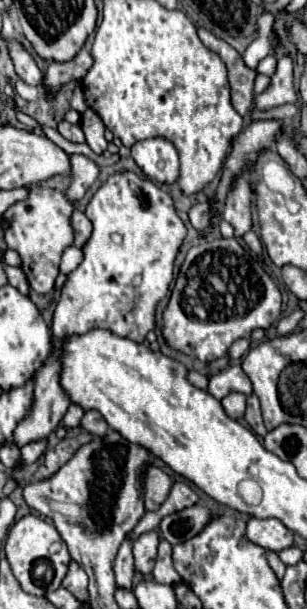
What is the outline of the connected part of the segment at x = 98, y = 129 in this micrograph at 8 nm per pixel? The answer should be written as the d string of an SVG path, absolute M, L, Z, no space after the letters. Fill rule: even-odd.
M88 108L88 110L82 114L80 126L82 126L84 134L86 134L86 144L88 144L96 154L102 154L102 152L106 150L106 146L108 146L108 142L106 142L106 138L104 138L106 126L104 126L102 118L100 118L94 110Z

